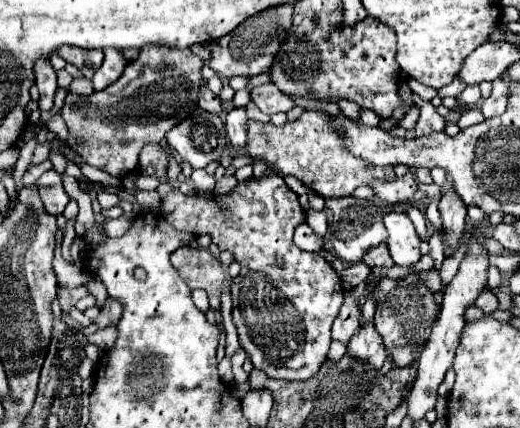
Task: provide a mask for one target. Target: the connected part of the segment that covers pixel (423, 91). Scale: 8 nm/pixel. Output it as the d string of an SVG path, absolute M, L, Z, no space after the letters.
M409 78L407 84L411 91L417 93L423 100L430 101L437 95L434 88L428 87L413 78Z

